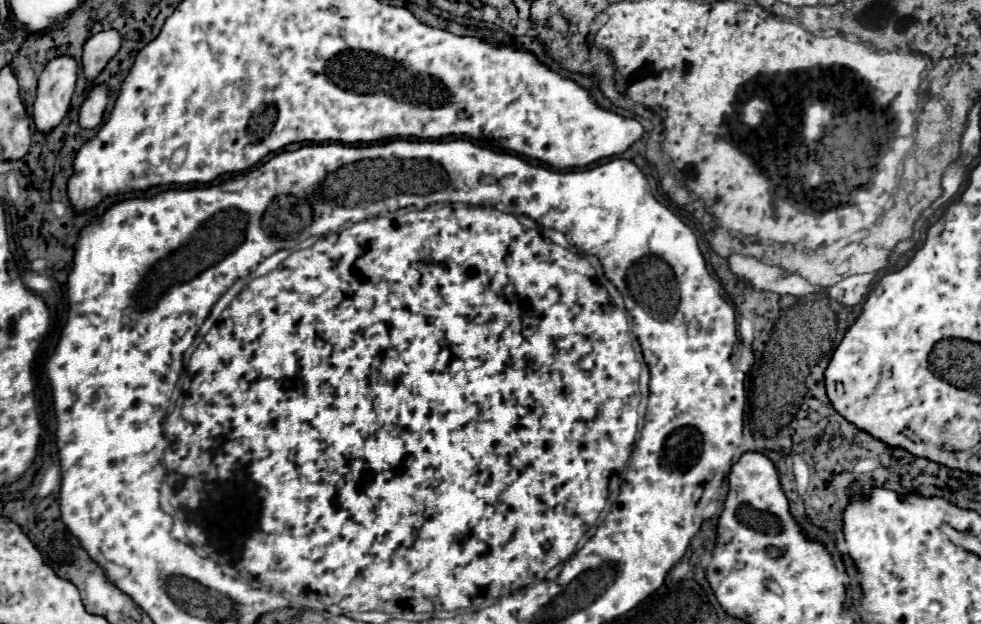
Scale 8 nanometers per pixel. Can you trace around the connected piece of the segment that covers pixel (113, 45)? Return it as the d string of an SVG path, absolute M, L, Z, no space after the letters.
M116 29L100 31L92 35L84 45L82 67L88 79L96 79L96 75L106 67L106 63L118 53L122 45L122 35Z

